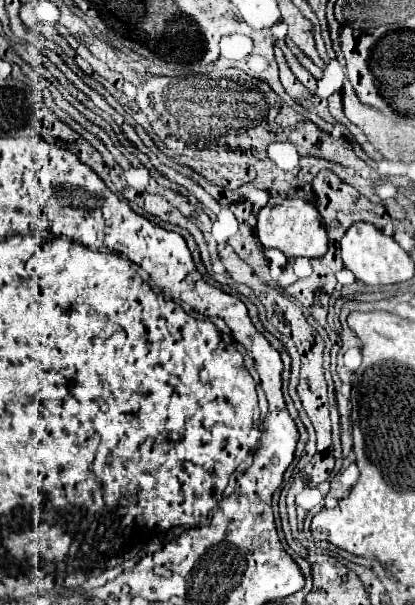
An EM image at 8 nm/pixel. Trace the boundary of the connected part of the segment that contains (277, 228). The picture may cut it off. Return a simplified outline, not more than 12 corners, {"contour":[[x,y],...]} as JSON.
{"contour":[[270,198],[256,236],[288,258],[328,250],[318,208],[302,198]]}

